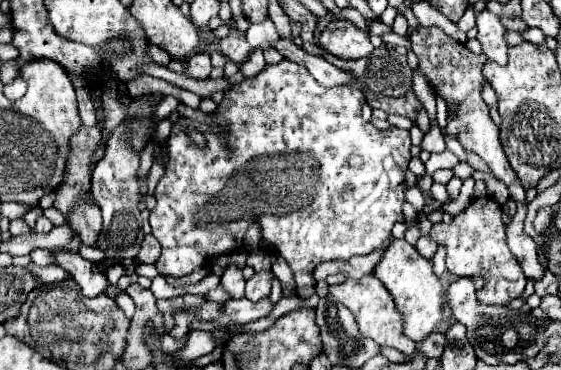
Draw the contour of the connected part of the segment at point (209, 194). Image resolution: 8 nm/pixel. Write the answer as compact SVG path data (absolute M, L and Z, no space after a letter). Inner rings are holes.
M281 60L279 64L273 66L265 66L257 76L253 78L245 78L241 84L231 86L225 92L225 100L223 104L219 104L217 114L225 116L231 124L225 132L225 142L221 142L215 134L209 132L209 128L201 122L193 122L187 118L181 118L177 124L173 124L171 136L167 140L167 164L165 164L165 174L159 180L157 188L155 188L155 196L157 196L157 206L151 212L151 228L153 228L153 236L159 240L161 244L161 258L155 262L159 274L163 276L187 276L193 272L193 268L205 264L209 258L215 258L219 254L225 254L237 246L241 246L243 236L247 232L247 228L253 222L259 222L263 228L263 238L267 240L267 244L271 244L271 248L281 254L293 274L295 274L295 284L297 284L297 296L299 298L309 298L311 294L315 294L315 278L313 278L313 270L317 264L325 262L325 260L347 260L355 254L369 254L373 250L377 250L385 240L391 238L391 228L397 222L403 222L403 210L401 206L405 204L405 170L407 164L411 160L411 138L407 130L389 126L387 130L377 130L373 124L367 124L361 118L361 106L365 104L365 94L349 88L349 86L335 86L335 88L325 88L321 86L305 66L295 64L291 60ZM187 128L197 128L199 132L203 132L203 136L207 138L207 144L203 148L199 148L189 136L187 136Z

